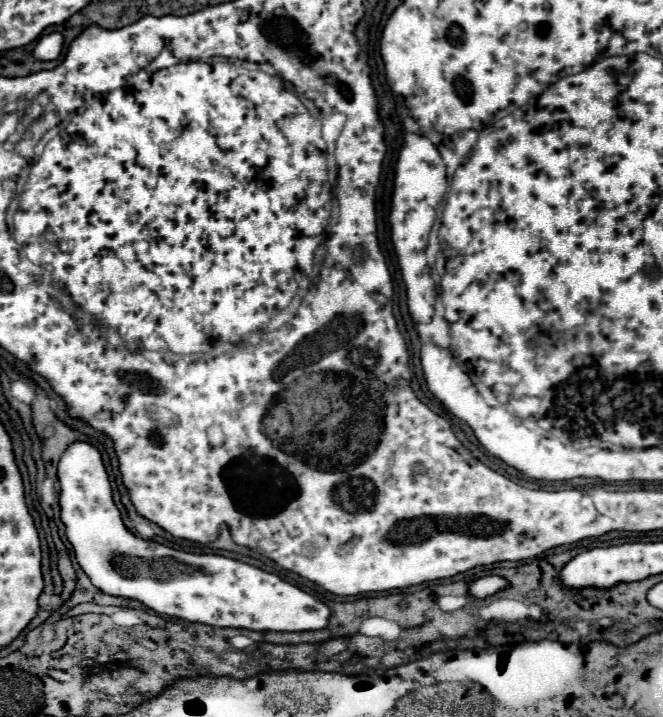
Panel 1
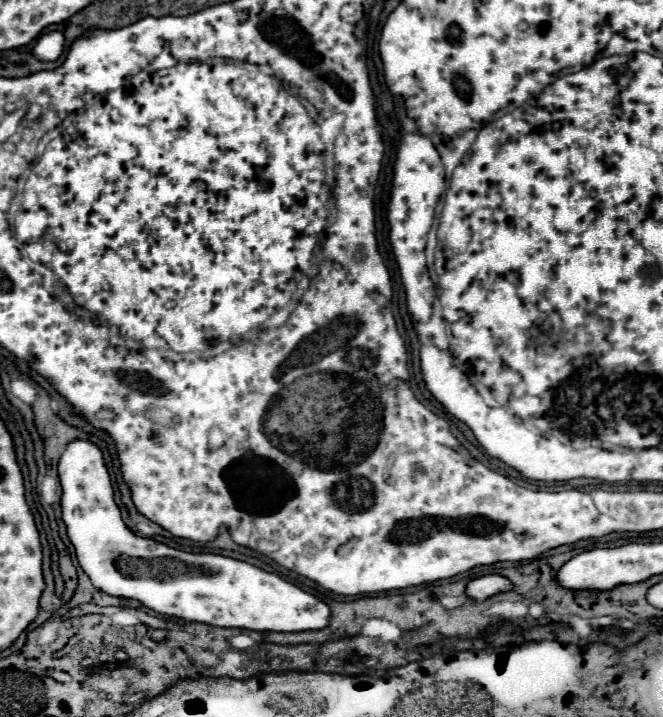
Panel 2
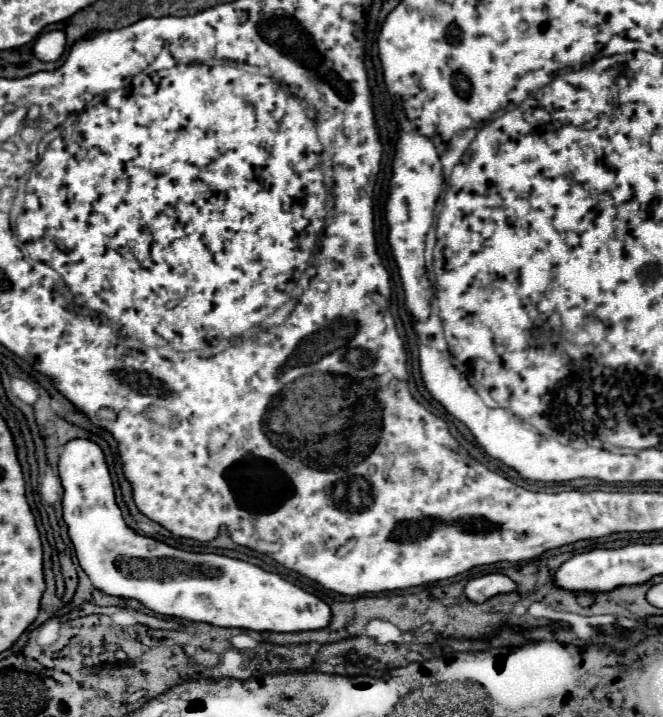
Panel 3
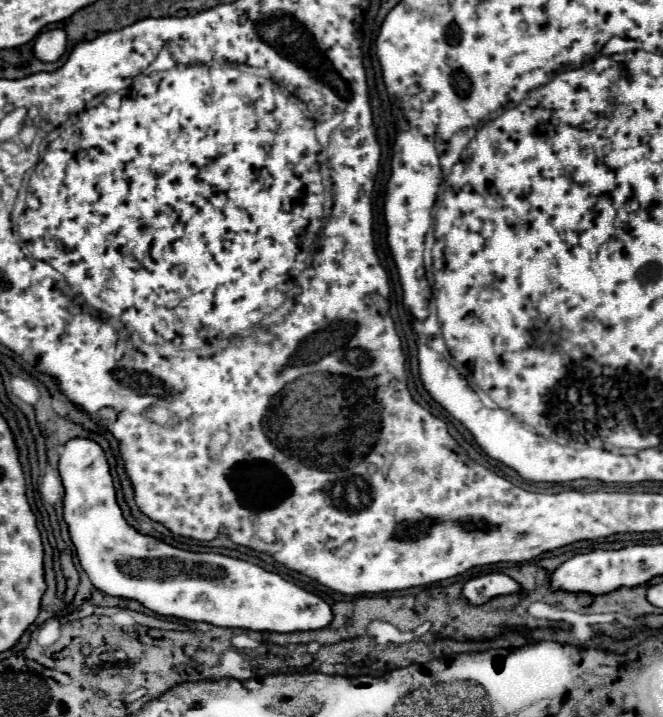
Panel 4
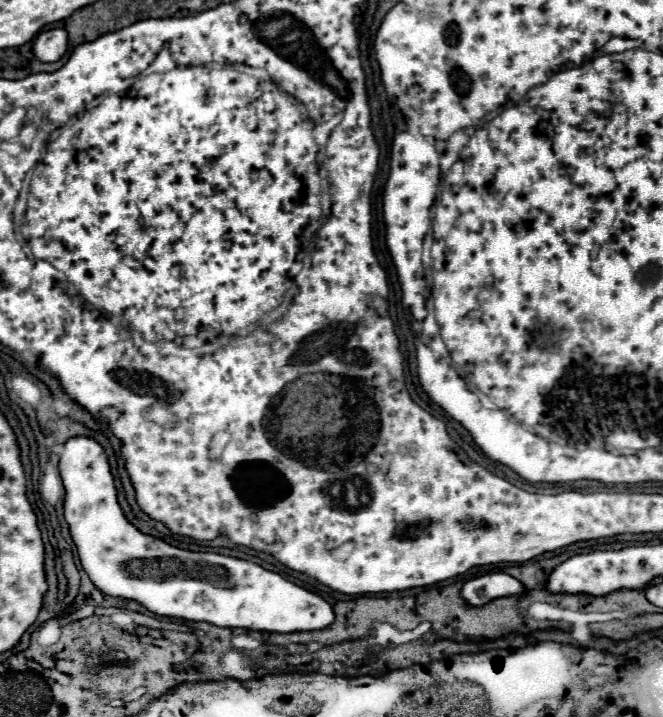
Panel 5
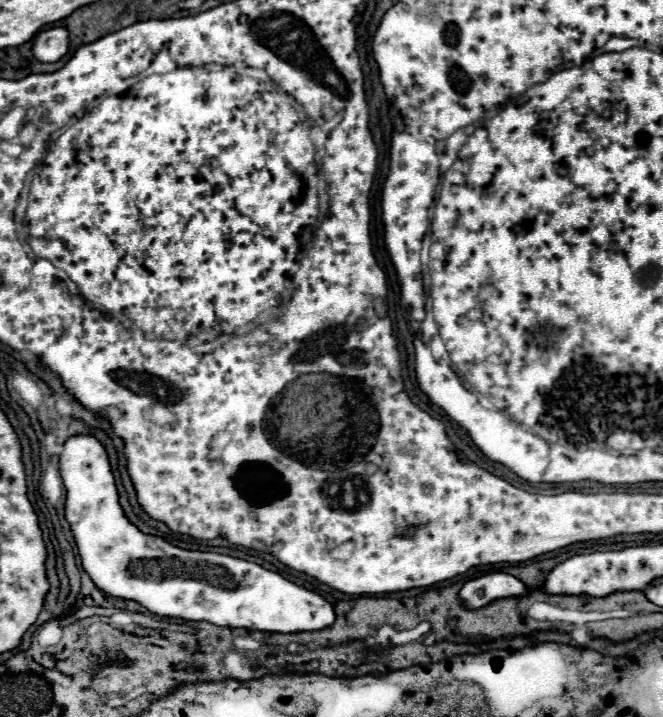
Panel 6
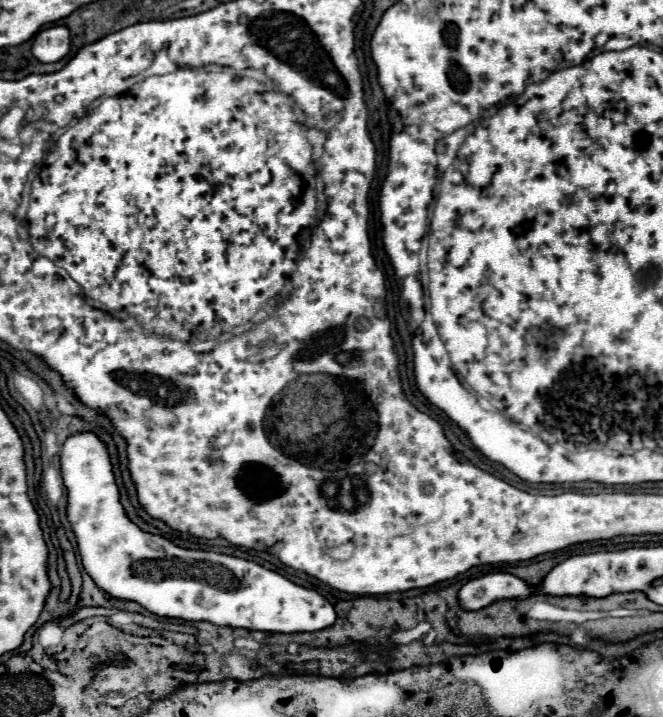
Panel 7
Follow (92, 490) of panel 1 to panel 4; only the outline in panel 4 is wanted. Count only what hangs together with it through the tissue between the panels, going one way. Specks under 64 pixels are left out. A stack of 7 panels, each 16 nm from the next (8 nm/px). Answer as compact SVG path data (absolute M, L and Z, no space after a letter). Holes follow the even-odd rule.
M92 438L68 440L64 444L64 452L60 454L58 468L60 468L60 478L64 484L64 520L68 522L68 530L76 546L80 566L90 576L92 584L104 594L138 600L142 606L146 606L158 616L174 616L174 618L192 620L192 622L208 622L214 626L246 628L246 630L258 630L258 632L320 630L334 620L334 614L328 602L324 602L320 596L252 562L244 562L244 560L214 554L214 552L202 554L202 552L178 550L158 538L140 534L134 526L130 526L124 520L122 510L116 502L116 488L112 482L106 454ZM130 560L132 560L132 574L124 570L124 566Z

